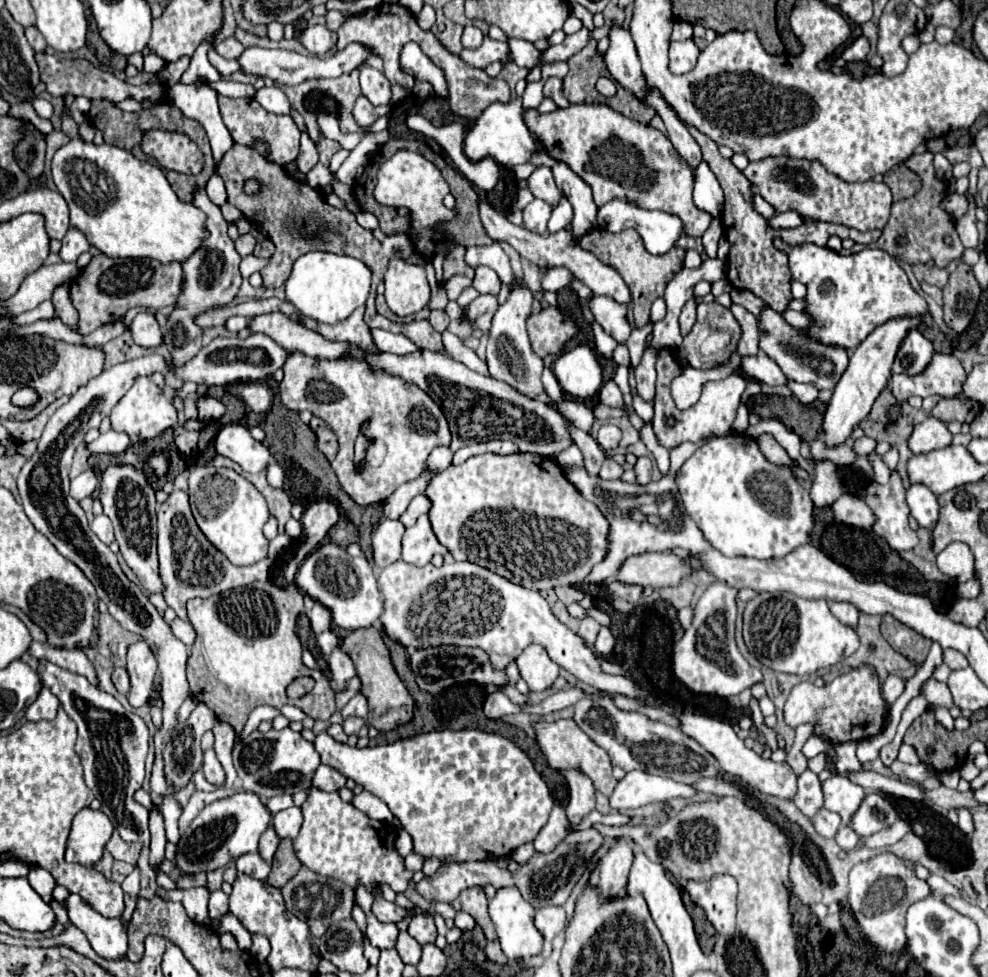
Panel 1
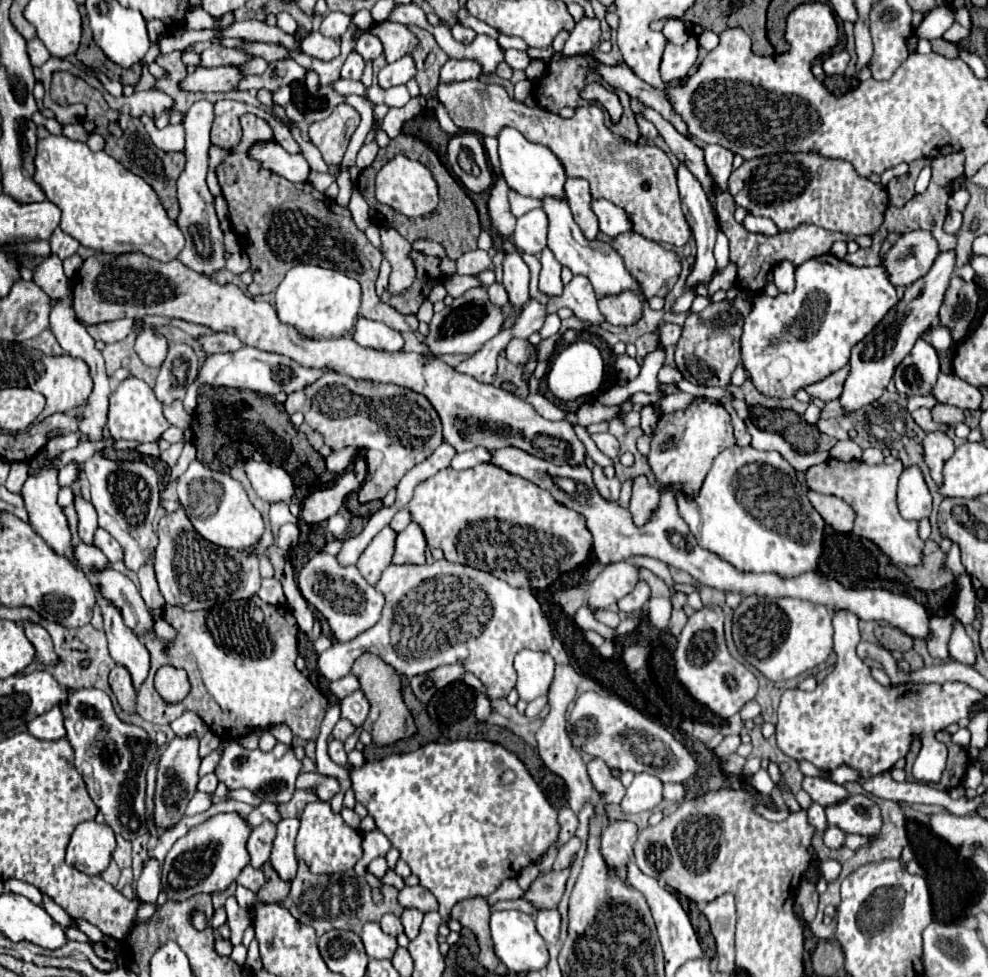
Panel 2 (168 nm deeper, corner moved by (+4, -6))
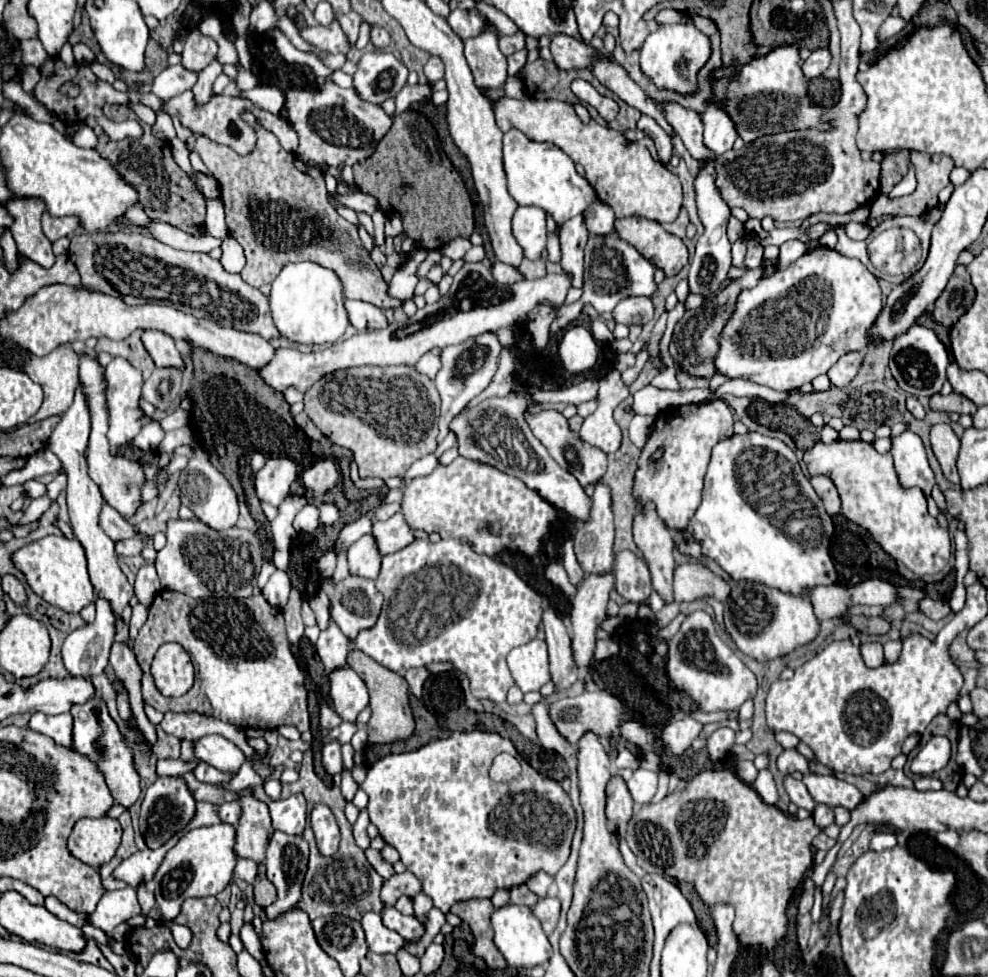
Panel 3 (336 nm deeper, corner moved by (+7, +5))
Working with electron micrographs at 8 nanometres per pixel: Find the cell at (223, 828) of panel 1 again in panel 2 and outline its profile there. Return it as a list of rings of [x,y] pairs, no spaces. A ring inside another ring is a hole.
[[[218,814],[204,824],[192,828],[184,838],[180,838],[168,852],[162,866],[162,890],[168,900],[180,902],[196,894],[216,894],[230,888],[238,878],[240,870],[250,862],[246,852],[246,840],[250,836],[250,826],[238,814]]]

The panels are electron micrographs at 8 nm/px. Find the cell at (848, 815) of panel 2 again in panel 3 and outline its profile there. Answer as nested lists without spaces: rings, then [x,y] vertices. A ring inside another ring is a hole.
[[[809,773],[803,777],[803,783],[807,785],[815,803],[823,803],[829,807],[845,807],[853,811],[859,803],[865,801],[865,795],[855,785],[837,779],[835,775]]]

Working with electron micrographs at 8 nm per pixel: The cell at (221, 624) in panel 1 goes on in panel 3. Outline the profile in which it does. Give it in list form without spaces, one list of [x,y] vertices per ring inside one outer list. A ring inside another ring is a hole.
[[[163,589],[155,595],[153,605],[149,607],[149,617],[141,627],[135,641],[129,645],[137,657],[137,663],[143,669],[143,701],[155,707],[161,713],[207,713],[215,719],[231,723],[239,729],[275,729],[277,725],[293,725],[301,733],[309,731],[309,711],[307,711],[307,689],[305,677],[299,669],[287,641],[287,629],[283,621],[283,613],[267,603],[263,595],[251,595],[245,599],[189,599],[177,591]],[[175,641],[191,655],[195,665],[195,685],[183,697],[171,699],[163,697],[149,675],[151,659],[161,643]]]

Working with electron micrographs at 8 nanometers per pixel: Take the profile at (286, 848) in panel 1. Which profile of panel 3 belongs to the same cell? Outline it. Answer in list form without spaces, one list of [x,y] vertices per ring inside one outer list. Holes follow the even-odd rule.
[[[259,865],[259,875],[253,883],[253,891],[255,891],[255,903],[259,907],[267,907],[277,899],[277,889],[273,887],[273,883],[265,877],[265,865]]]

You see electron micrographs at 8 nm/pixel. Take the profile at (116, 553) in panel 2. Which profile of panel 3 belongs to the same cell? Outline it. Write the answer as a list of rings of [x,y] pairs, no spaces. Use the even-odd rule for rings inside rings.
[[[123,539],[115,543],[117,555],[139,555],[143,549],[143,541],[139,539]]]

